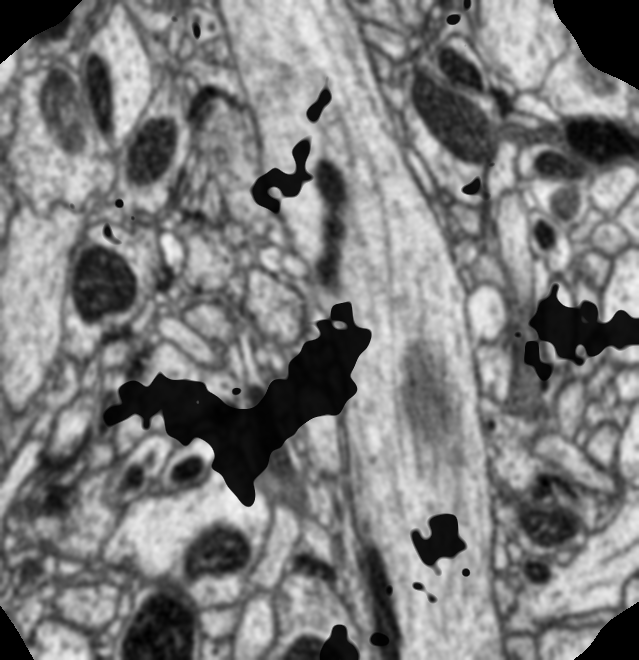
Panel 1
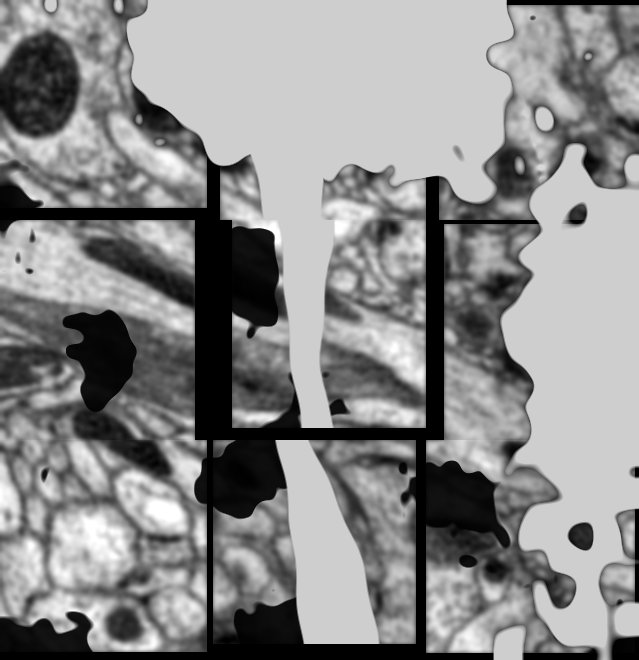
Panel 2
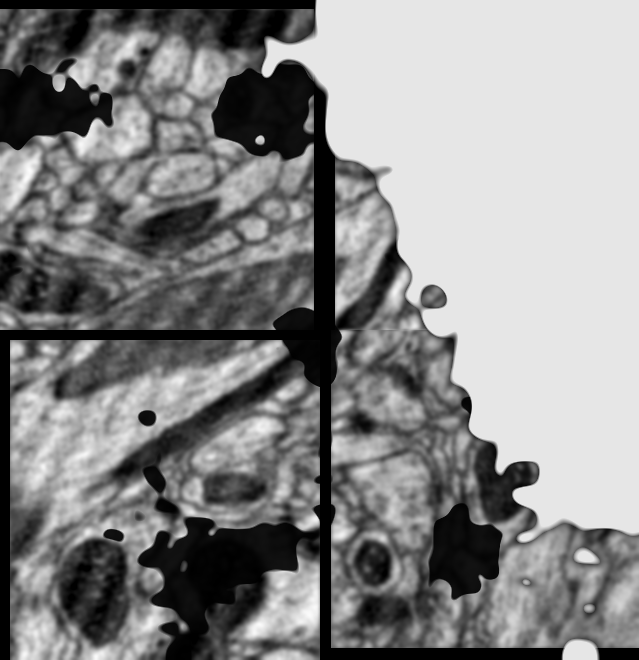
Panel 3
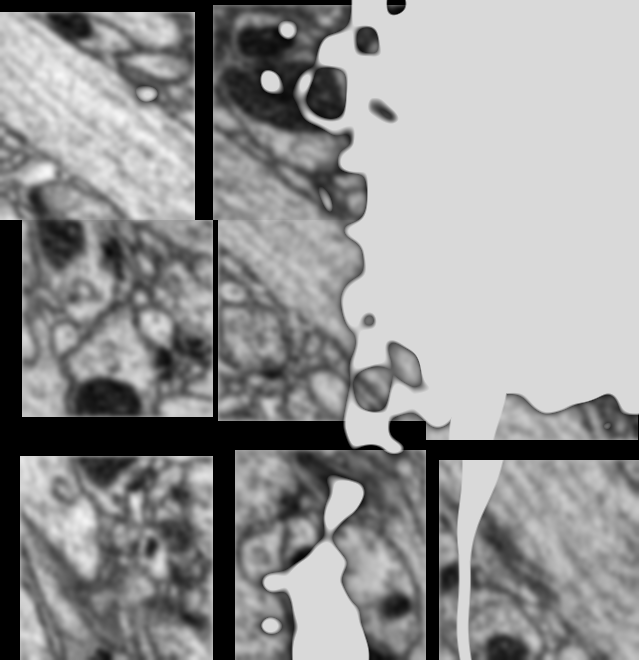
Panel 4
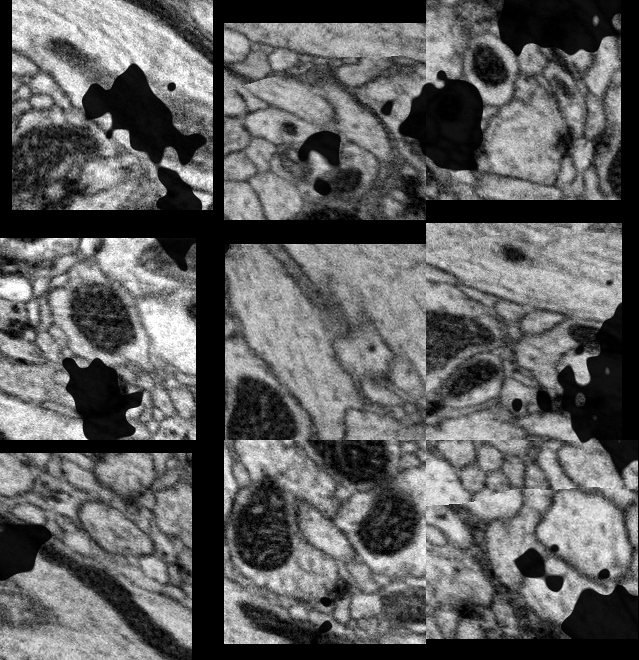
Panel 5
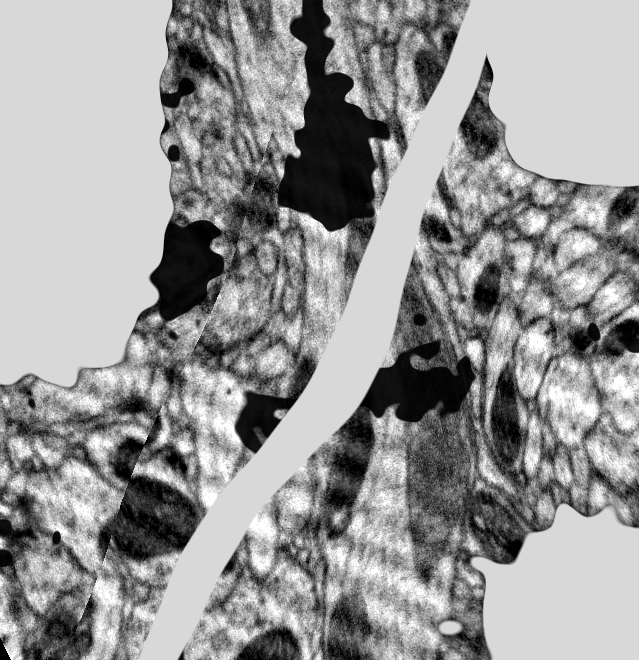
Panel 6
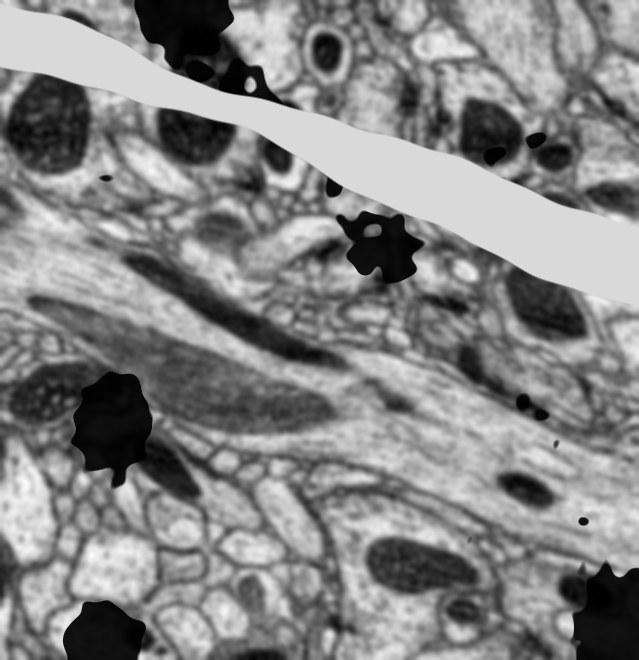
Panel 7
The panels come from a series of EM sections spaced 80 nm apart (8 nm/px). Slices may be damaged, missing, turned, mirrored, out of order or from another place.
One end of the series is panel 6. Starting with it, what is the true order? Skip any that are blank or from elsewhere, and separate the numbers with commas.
6, 2, 7, 3, 5, 1, 4

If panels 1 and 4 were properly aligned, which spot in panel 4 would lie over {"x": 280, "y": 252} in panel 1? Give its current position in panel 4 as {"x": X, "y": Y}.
{"x": 231, "y": 281}

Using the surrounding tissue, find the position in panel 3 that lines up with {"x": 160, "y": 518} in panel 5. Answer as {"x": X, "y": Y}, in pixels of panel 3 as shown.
{"x": 417, "y": 357}

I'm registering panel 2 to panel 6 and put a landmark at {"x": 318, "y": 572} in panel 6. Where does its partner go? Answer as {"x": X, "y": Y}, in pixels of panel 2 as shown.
{"x": 77, "y": 196}

